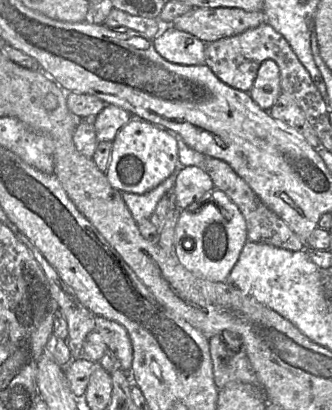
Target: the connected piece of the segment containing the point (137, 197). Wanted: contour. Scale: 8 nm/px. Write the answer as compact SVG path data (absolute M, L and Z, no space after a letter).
M178 170L144 194L121 192L122 199L136 222L150 218L160 199L172 191L177 172Z

